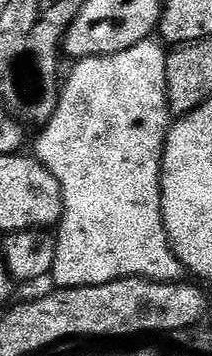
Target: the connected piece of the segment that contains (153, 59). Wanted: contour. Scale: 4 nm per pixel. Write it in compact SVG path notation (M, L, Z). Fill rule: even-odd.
M154 37L146 38L141 44L133 44L133 48L125 48L125 52L117 52L109 56L97 56L96 58L81 58L74 63L75 66L71 70L71 75L66 75L65 81L61 86L61 93L59 96L59 103L53 112L53 116L45 123L45 125L38 131L39 139L35 142L35 150L33 150L34 157L39 159L46 170L53 172L53 176L57 180L57 184L61 184L61 196L63 197L63 221L57 227L57 237L55 243L57 244L57 260L53 260L53 268L49 275L50 281L55 281L54 285L59 288L66 288L68 286L96 286L97 284L109 284L118 278L148 278L151 282L178 282L184 277L185 271L183 265L177 260L177 256L171 251L171 245L167 239L165 232L165 224L163 223L163 213L161 212L161 172L163 171L163 150L167 147L167 131L173 125L173 115L170 106L167 105L167 55L168 51L165 49L162 41L156 40Z

